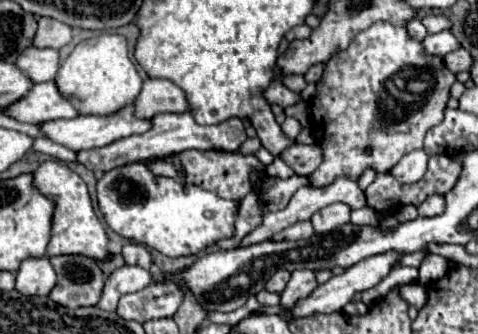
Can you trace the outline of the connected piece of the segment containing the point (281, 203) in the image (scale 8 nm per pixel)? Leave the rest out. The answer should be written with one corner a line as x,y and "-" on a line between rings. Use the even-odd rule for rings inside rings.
267,176
259,194
259,204
263,210
281,210
287,206
287,202
291,200
291,196
295,194
297,188
307,186
311,180
309,176
291,176
287,180
281,178
271,178

